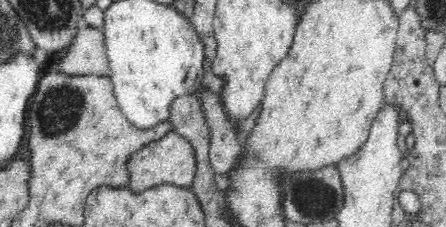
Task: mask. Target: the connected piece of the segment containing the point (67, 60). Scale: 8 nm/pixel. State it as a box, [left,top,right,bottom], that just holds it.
[59,23,110,74]

